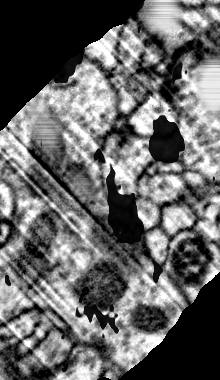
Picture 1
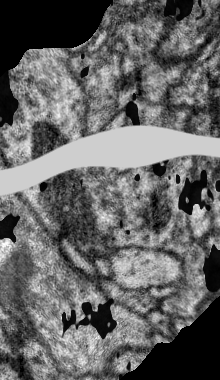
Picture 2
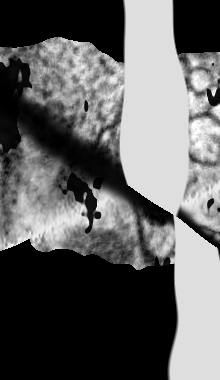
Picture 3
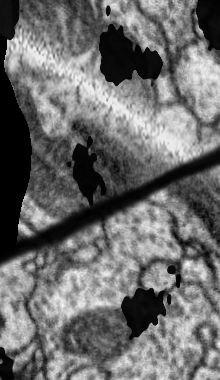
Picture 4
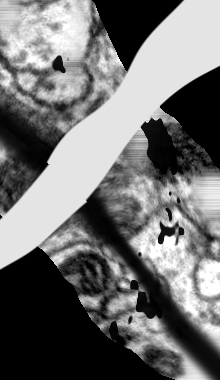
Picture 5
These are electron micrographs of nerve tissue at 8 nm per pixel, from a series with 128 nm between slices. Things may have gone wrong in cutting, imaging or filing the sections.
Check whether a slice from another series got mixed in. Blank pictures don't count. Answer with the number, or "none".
2

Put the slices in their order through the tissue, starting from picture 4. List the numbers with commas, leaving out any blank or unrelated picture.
4, 5, 1, 3

